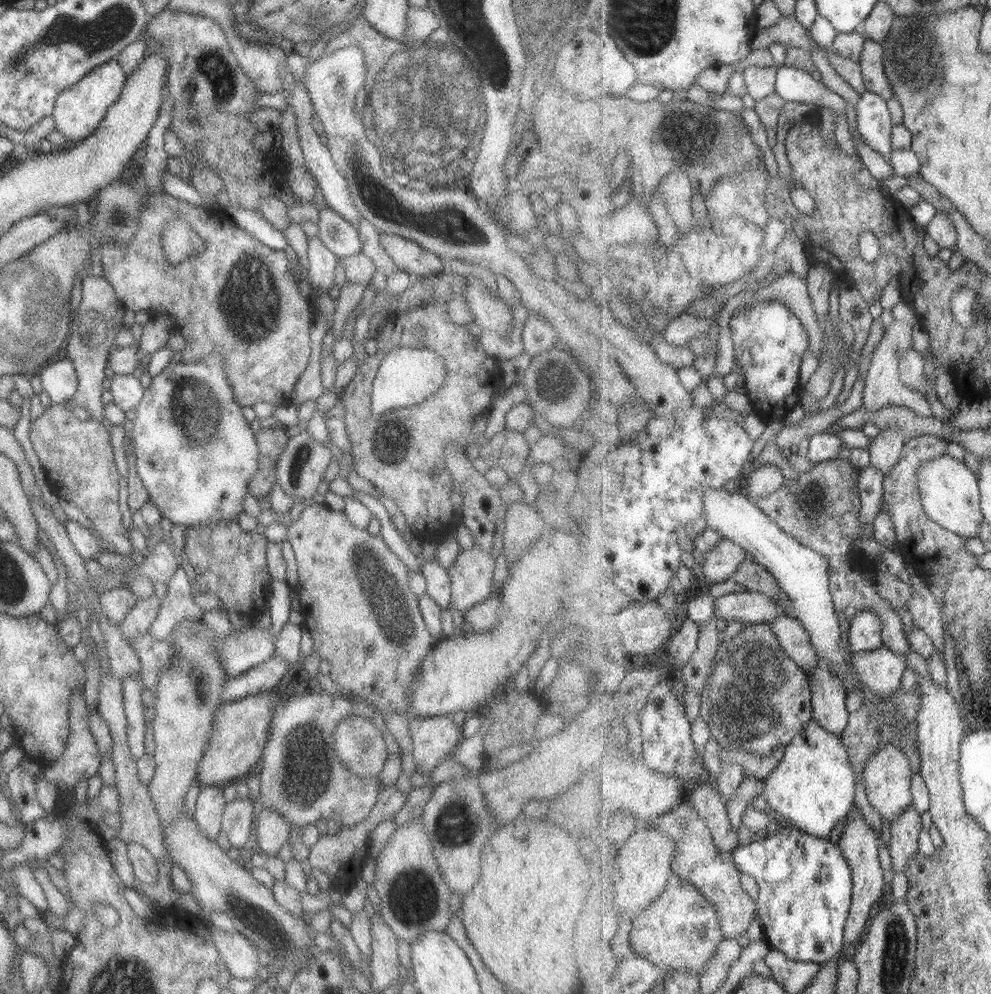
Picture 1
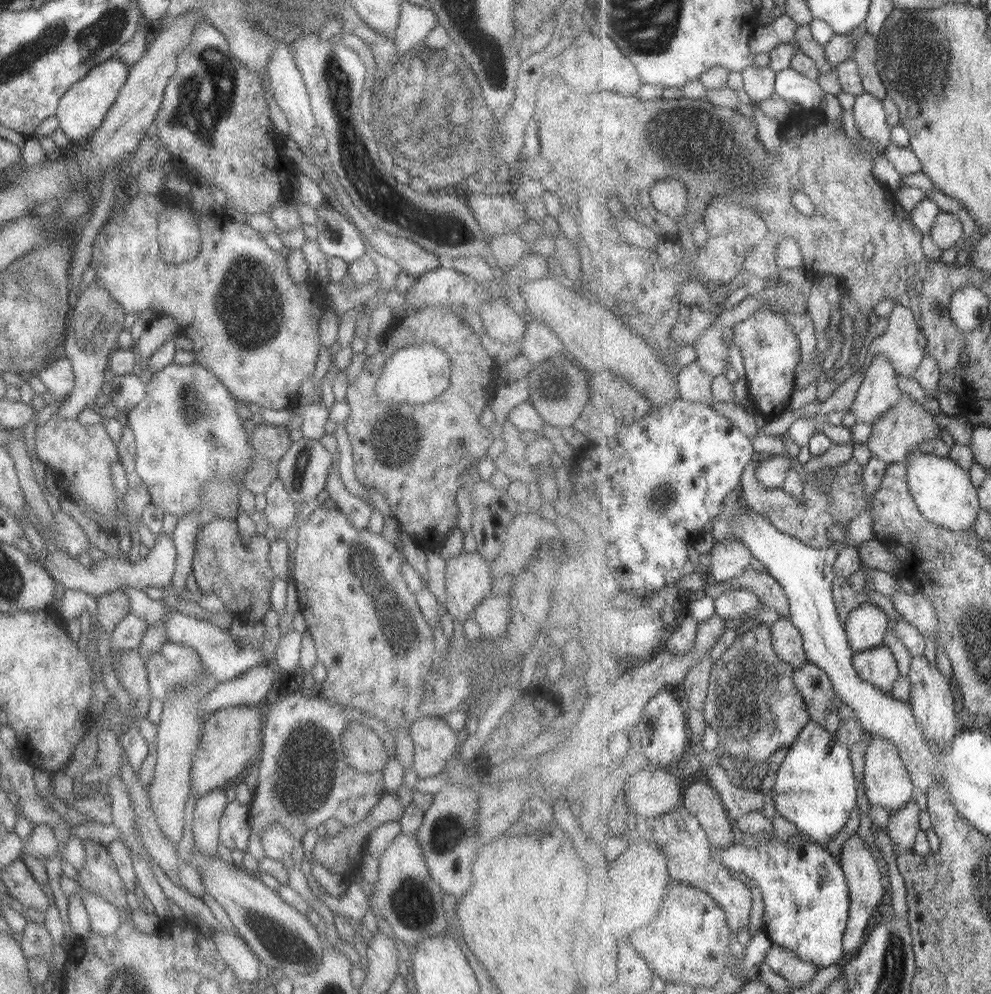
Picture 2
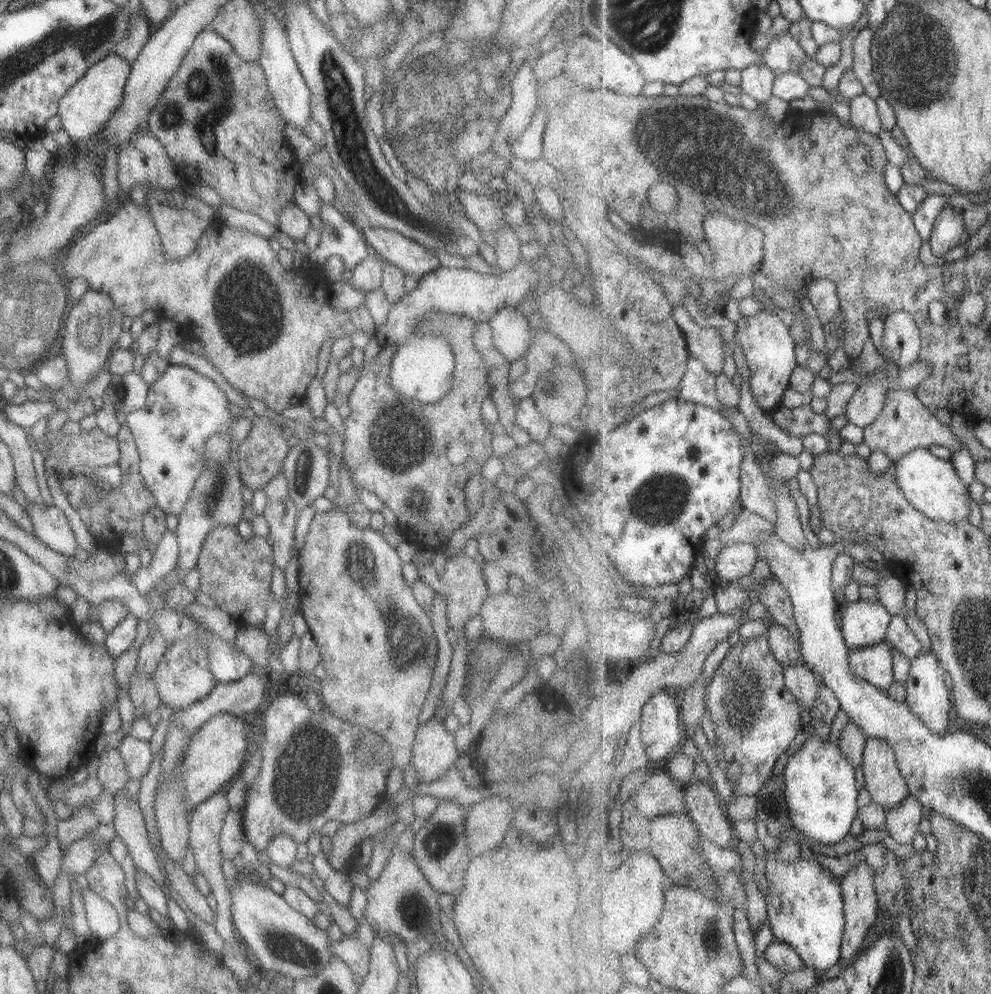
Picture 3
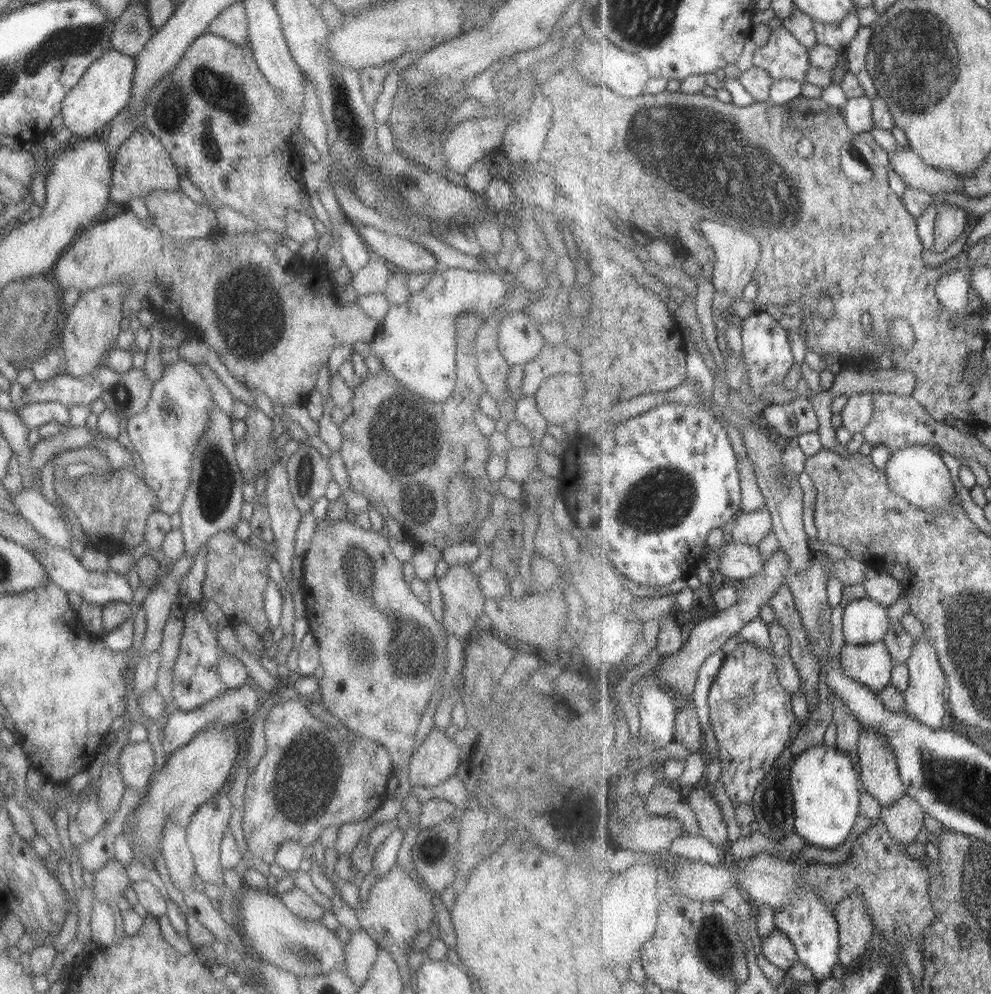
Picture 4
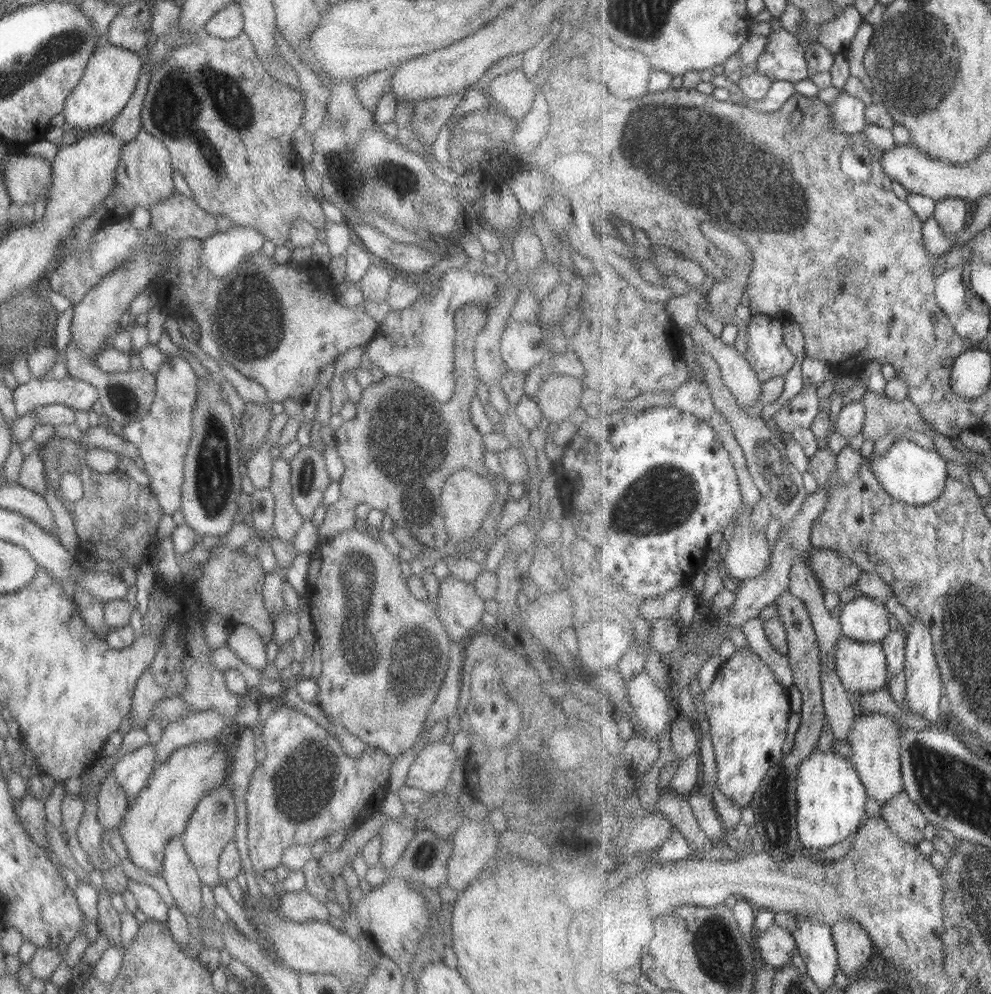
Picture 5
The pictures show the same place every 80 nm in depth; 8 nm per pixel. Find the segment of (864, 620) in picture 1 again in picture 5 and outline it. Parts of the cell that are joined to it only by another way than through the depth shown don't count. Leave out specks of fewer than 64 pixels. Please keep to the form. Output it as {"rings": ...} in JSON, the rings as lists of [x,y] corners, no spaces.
{"rings":[[[855,595],[839,616],[844,636],[863,642],[882,642],[891,633],[889,612],[882,600]]]}

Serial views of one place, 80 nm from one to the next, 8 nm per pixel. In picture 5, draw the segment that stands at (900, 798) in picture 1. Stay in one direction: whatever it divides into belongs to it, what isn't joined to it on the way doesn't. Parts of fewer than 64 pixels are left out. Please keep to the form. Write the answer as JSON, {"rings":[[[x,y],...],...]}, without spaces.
{"rings":[[[879,713],[856,716],[851,732],[846,738],[852,750],[852,760],[870,798],[885,804],[905,791],[902,775],[902,725],[893,716]]]}

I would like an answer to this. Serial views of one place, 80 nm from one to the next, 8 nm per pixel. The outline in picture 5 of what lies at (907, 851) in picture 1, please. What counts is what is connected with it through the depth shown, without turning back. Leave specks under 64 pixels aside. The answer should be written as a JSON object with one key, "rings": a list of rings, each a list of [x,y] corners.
{"rings":[[[905,791],[883,805],[882,817],[903,841],[913,845],[924,840],[925,828],[930,826],[927,817]]]}

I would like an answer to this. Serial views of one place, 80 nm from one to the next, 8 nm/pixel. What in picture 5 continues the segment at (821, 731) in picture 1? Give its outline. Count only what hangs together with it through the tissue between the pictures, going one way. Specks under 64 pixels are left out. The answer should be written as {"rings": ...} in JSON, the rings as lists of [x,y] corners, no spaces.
{"rings":[[[820,747],[799,766],[796,793],[798,798],[797,828],[799,840],[808,850],[822,851],[858,833],[865,822],[870,795],[858,769],[847,757],[823,752]]]}

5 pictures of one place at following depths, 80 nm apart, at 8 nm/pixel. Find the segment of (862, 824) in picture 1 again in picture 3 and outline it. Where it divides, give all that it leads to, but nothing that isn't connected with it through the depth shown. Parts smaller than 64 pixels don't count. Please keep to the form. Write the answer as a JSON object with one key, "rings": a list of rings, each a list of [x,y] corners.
{"rings":[[[858,862],[849,868],[849,872],[842,878],[843,899],[846,902],[846,934],[843,935],[842,942],[842,964],[849,962],[850,965],[853,965],[856,960],[853,956],[860,956],[861,948],[869,934],[869,928],[877,920],[877,912],[880,910],[879,898],[875,891],[875,873],[867,862]]]}

